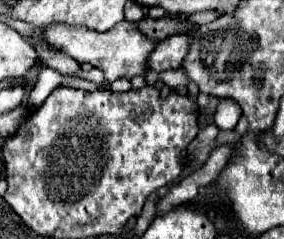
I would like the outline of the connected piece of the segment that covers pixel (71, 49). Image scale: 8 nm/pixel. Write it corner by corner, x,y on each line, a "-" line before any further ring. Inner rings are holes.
122,20
116,24
116,28
98,34
96,30
80,28
80,26
66,26
66,24
52,24
44,30
42,38
54,46
56,50
62,50
64,54
72,56
76,62
88,62
94,68
100,68
106,76
108,82
114,82
118,78
128,78
132,80
138,74
144,74
148,70
148,56
152,54
152,48
156,48
154,40
148,40
134,22

